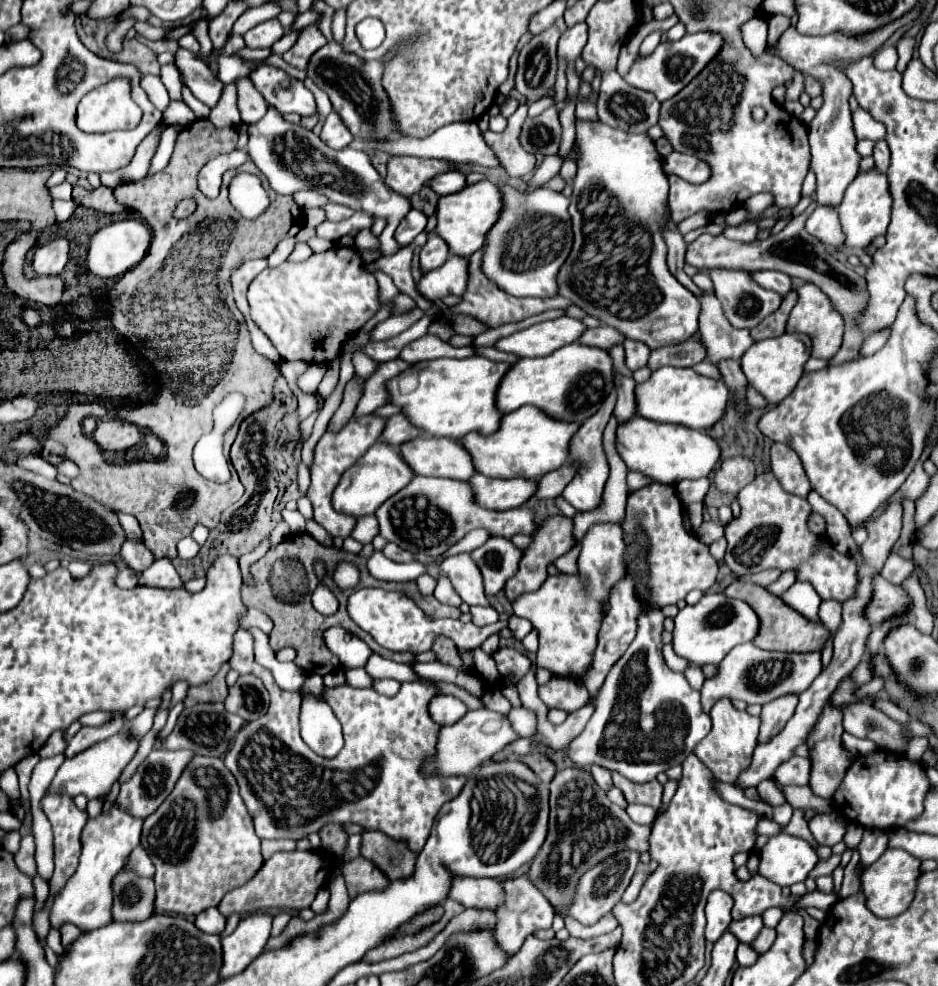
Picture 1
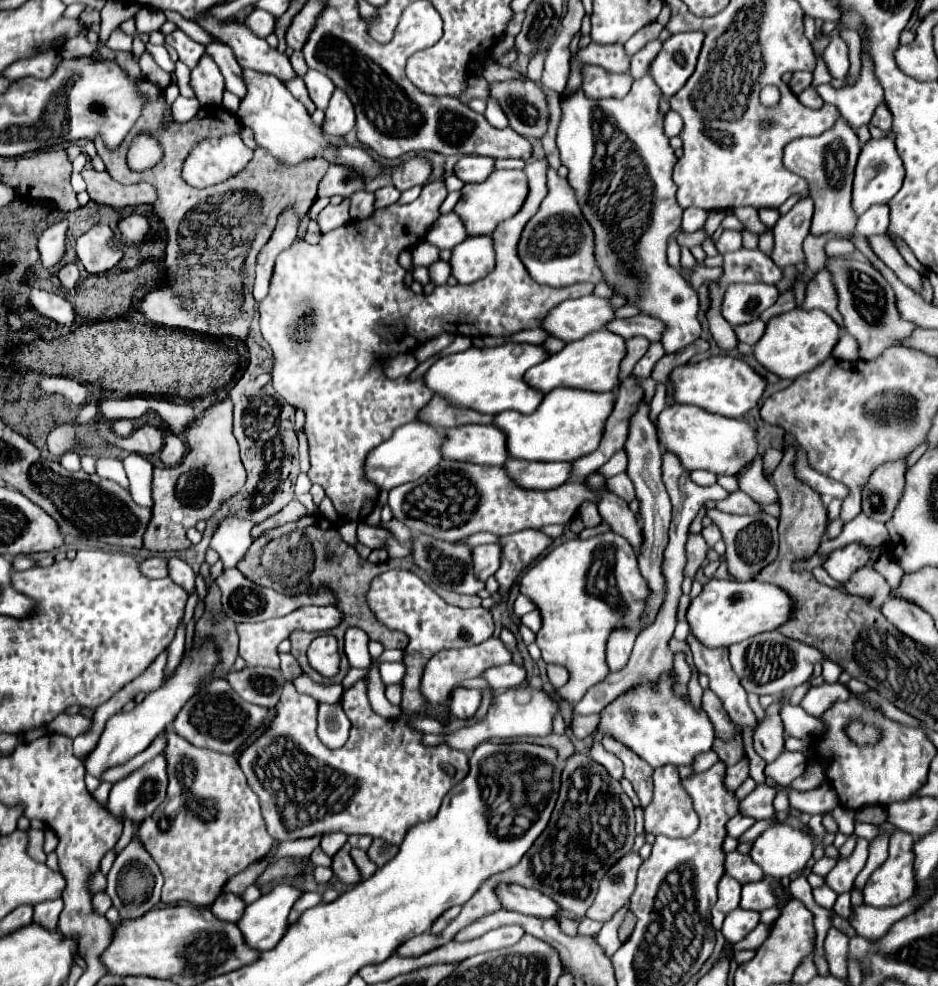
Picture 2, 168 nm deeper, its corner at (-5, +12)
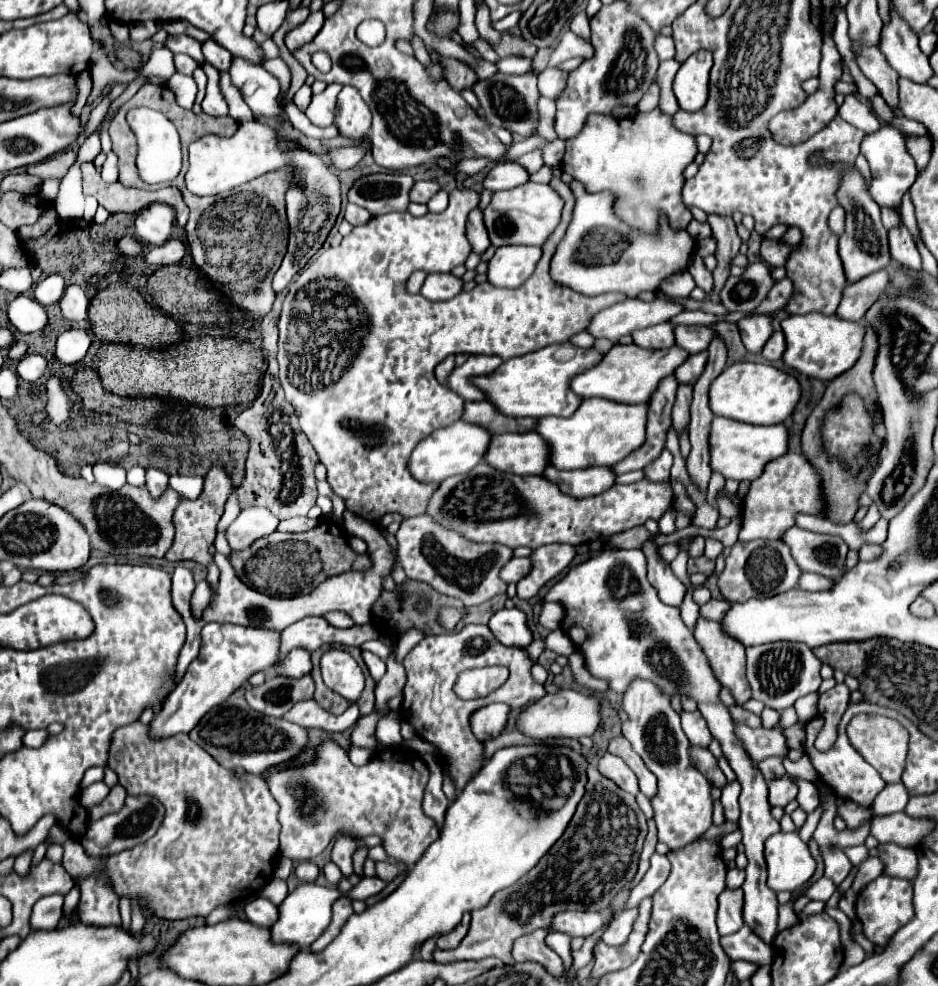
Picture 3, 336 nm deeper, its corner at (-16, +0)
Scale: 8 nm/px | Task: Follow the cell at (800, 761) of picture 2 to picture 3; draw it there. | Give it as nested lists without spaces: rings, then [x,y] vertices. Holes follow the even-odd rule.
[[[778,778],[774,782],[768,782],[768,790],[770,790],[768,794],[770,806],[786,806],[798,794],[798,788],[790,778]]]

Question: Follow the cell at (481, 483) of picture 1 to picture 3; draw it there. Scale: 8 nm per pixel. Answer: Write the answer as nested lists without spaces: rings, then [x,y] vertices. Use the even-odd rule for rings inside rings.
[[[548,466],[544,478],[556,482],[564,494],[574,498],[602,494],[616,482],[616,474],[612,474],[612,468],[608,466],[588,470],[556,470],[554,466]]]

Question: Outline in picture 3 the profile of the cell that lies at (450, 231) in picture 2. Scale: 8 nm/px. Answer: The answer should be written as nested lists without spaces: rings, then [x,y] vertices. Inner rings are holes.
[[[474,208],[468,214],[468,240],[472,244],[472,250],[478,254],[484,254],[484,250],[490,246],[490,238],[488,238],[488,230],[484,226],[484,216],[482,216],[482,208]]]

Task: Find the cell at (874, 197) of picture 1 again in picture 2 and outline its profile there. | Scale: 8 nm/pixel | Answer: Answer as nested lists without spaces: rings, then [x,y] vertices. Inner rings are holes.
[[[881,138],[881,140],[869,140],[859,154],[859,162],[855,168],[855,180],[853,180],[853,210],[857,210],[857,216],[865,214],[875,204],[887,204],[897,190],[901,190],[903,182],[903,162],[895,150],[893,138]]]

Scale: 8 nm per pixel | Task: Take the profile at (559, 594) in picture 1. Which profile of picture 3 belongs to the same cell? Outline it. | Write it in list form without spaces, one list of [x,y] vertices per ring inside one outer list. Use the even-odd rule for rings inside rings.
[[[600,552],[598,556],[570,568],[568,574],[548,590],[544,600],[564,606],[566,616],[562,620],[562,630],[584,654],[590,674],[608,680],[610,690],[622,694],[632,678],[644,678],[660,686],[660,690],[664,690],[664,694],[668,694],[670,698],[680,696],[696,700],[698,710],[708,722],[712,736],[720,742],[724,758],[728,758],[728,764],[742,786],[742,816],[738,826],[742,832],[744,853],[748,858],[745,881],[742,884],[744,922],[766,944],[774,942],[774,936],[778,932],[778,900],[776,892],[768,890],[766,886],[764,842],[768,836],[780,832],[780,824],[770,814],[766,782],[758,772],[758,766],[752,762],[752,758],[748,758],[744,744],[736,738],[734,720],[728,708],[720,702],[722,684],[714,676],[714,670],[710,668],[706,654],[700,650],[692,630],[682,622],[680,610],[662,604],[656,590],[648,582],[644,552]]]

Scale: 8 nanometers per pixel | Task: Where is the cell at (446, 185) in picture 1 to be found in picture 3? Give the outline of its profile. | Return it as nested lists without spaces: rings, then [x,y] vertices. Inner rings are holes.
[[[504,162],[504,164],[494,164],[492,170],[488,172],[484,180],[484,188],[490,188],[494,192],[498,190],[510,190],[516,186],[522,186],[530,180],[528,170],[516,162]]]

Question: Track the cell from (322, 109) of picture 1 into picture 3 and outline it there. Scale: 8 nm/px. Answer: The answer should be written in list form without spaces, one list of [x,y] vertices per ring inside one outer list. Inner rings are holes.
[[[330,84],[322,94],[312,96],[312,102],[306,110],[306,116],[310,118],[312,124],[330,126],[334,122],[334,106],[336,106],[336,96],[340,88],[342,88],[340,84]]]

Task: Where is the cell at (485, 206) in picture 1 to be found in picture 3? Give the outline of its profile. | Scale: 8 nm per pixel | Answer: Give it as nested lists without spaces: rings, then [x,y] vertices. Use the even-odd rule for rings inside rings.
[[[528,182],[512,190],[496,192],[492,196],[490,206],[484,210],[484,222],[494,246],[506,246],[506,244],[542,246],[552,234],[552,230],[558,226],[562,208],[564,200],[556,194],[556,190],[552,190],[550,184]]]

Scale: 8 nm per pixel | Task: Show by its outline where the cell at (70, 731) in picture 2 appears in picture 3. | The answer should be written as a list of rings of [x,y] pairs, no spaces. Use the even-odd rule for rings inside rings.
[[[134,722],[116,730],[110,746],[108,766],[116,770],[120,784],[130,796],[146,794],[158,798],[166,810],[164,822],[148,842],[104,858],[86,856],[80,842],[76,838],[68,838],[64,842],[62,866],[74,880],[100,872],[106,876],[118,898],[126,896],[132,902],[146,898],[148,908],[154,912],[154,916],[164,920],[180,920],[190,916],[206,918],[220,904],[230,904],[254,896],[272,880],[280,844],[280,822],[278,802],[272,798],[262,776],[246,774],[242,778],[234,778],[230,770],[208,756],[202,746],[188,738],[188,734],[176,734],[174,738],[152,738],[150,728],[142,722]]]

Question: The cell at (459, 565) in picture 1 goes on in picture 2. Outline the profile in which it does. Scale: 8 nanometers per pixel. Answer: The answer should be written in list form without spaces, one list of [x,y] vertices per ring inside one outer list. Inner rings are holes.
[[[497,544],[475,546],[473,548],[473,568],[475,568],[477,580],[487,582],[487,578],[497,572],[499,560],[501,560],[501,546]]]

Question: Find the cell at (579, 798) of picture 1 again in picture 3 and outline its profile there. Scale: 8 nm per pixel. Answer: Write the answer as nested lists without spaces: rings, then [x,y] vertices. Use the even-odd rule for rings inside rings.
[[[590,766],[586,794],[580,800],[576,814],[568,824],[560,842],[556,842],[556,846],[548,850],[548,854],[536,864],[536,868],[532,868],[532,874],[520,878],[516,886],[508,886],[508,890],[500,890],[500,894],[496,894],[496,898],[492,898],[492,902],[488,902],[484,910],[474,910],[468,936],[462,940],[462,944],[454,950],[434,950],[434,960],[440,964],[448,964],[458,960],[484,960],[494,956],[500,958],[504,964],[514,964],[516,962],[512,958],[514,940],[538,928],[550,928],[556,912],[580,910],[586,904],[592,904],[594,910],[604,910],[612,902],[612,898],[634,878],[638,870],[638,858],[644,838],[646,838],[646,818],[638,808],[634,796],[620,790],[612,780],[604,778],[596,768]]]

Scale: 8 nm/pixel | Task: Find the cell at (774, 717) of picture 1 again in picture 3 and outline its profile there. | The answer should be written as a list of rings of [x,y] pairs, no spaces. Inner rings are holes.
[[[766,758],[766,760],[758,762],[758,768],[760,768],[760,772],[762,772],[766,782],[786,776],[786,770],[782,766],[782,758]]]

